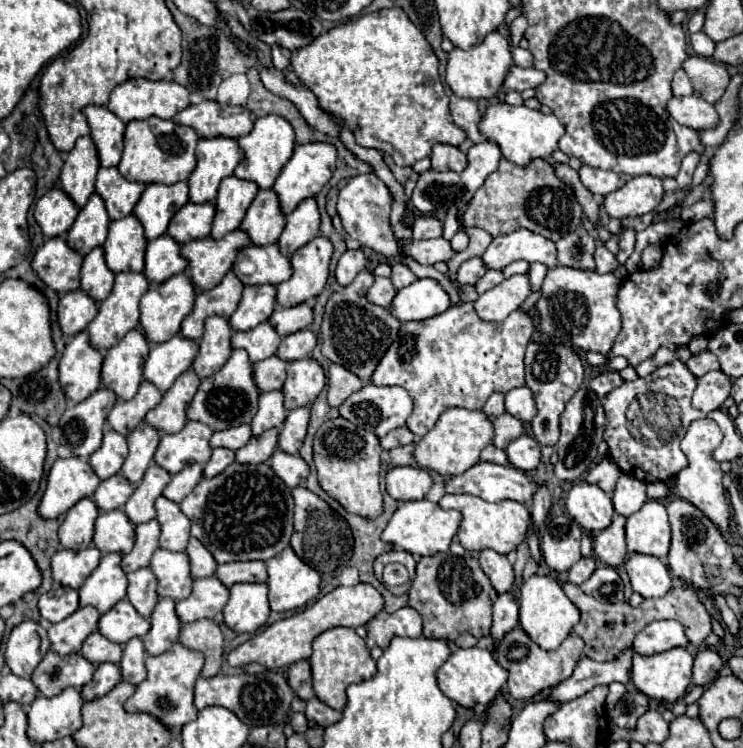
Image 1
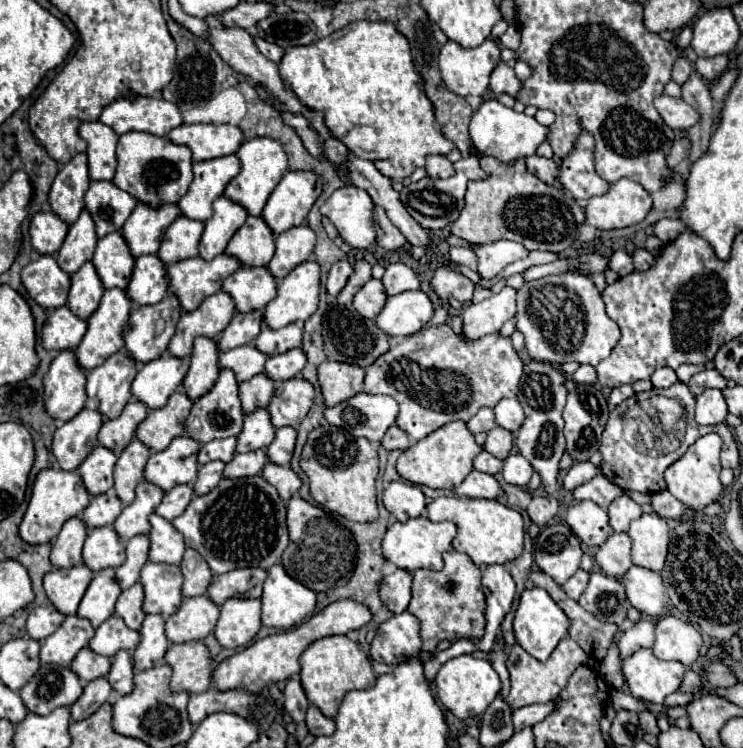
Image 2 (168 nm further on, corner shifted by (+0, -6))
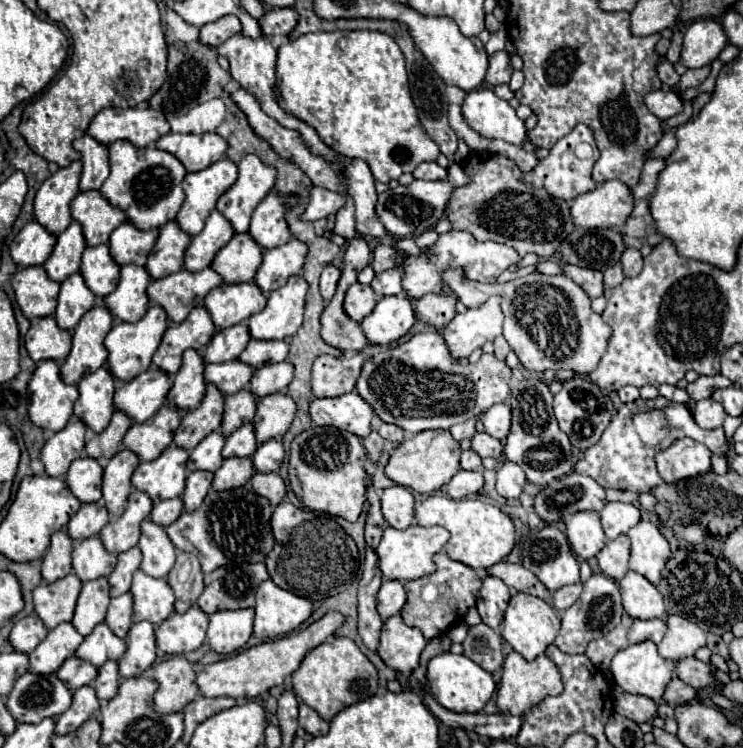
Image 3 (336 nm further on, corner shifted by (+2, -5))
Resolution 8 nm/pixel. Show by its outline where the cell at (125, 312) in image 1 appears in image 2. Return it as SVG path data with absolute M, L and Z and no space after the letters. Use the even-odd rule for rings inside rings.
M112 288L112 290L106 290L102 300L100 300L100 306L96 308L96 312L86 320L88 328L86 328L86 334L80 342L80 346L76 348L76 362L82 370L92 370L96 366L100 366L108 356L116 354L124 342L122 342L122 332L128 328L128 314L130 314L130 300L126 296L124 290L120 288Z

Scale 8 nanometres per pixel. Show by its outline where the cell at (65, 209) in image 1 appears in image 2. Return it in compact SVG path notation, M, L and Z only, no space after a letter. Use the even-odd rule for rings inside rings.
M38 212L30 224L32 248L42 256L54 256L68 232L68 224L62 222L54 212Z

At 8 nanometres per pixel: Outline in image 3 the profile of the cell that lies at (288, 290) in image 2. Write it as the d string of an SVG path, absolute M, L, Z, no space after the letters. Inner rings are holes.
M294 275L282 289L268 295L262 311L250 317L250 335L254 339L288 339L298 331L304 319L308 283L302 275Z

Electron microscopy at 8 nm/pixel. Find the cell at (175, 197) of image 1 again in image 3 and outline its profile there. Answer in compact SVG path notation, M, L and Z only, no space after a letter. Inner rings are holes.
M124 221L112 235L110 235L110 253L118 265L146 265L148 255L152 253L156 239L158 239L158 229L148 229L142 231L134 223Z

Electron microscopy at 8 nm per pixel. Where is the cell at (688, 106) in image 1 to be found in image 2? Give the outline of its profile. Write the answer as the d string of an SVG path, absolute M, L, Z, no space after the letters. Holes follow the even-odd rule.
M664 94L654 100L654 106L660 112L662 120L672 130L688 130L700 120L698 112L690 104L686 104L682 98L670 98Z

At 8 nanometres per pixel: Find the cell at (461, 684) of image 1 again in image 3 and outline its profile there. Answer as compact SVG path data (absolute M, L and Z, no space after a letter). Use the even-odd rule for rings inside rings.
M442 653L428 663L428 683L430 683L430 693L432 697L446 709L454 713L478 713L484 709L484 705L490 701L492 693L496 691L496 683L492 673L476 665L472 659L464 655L454 655L454 653Z

